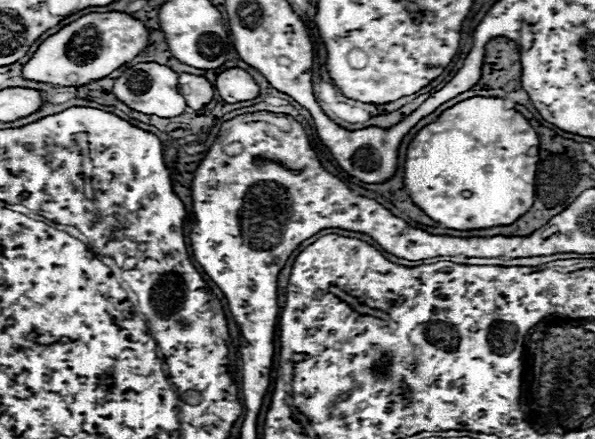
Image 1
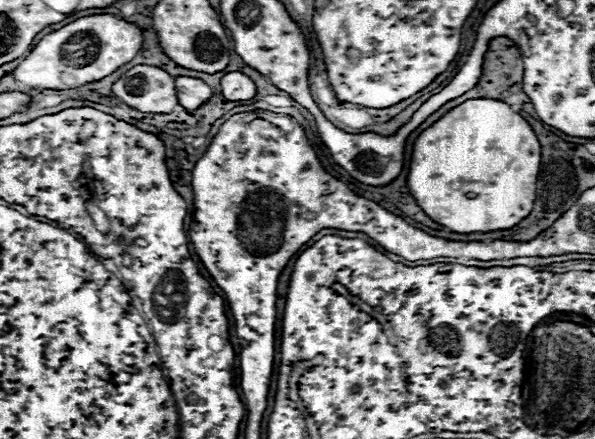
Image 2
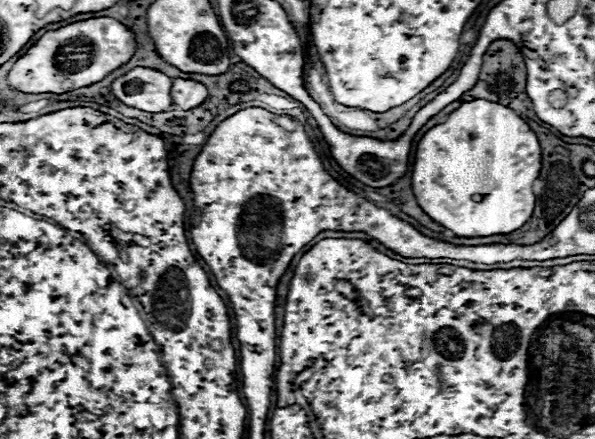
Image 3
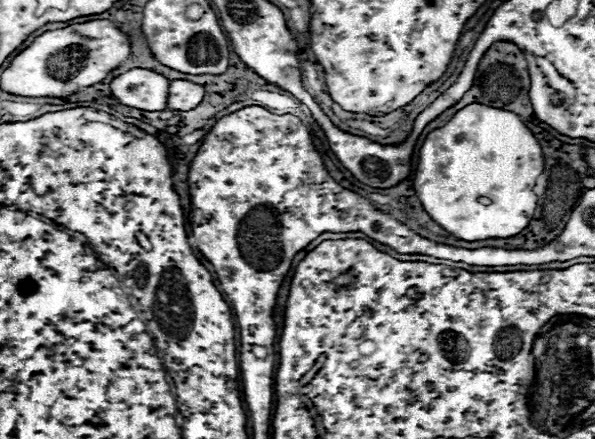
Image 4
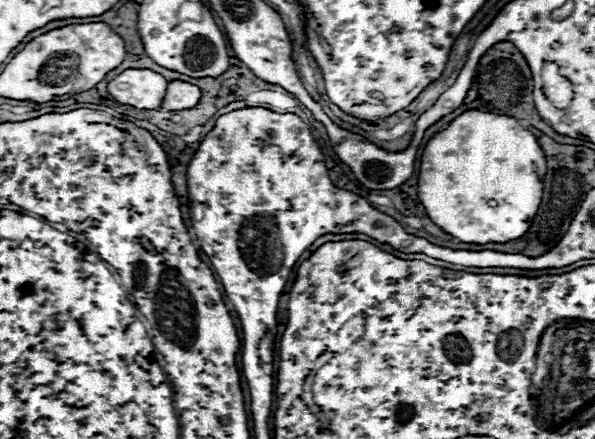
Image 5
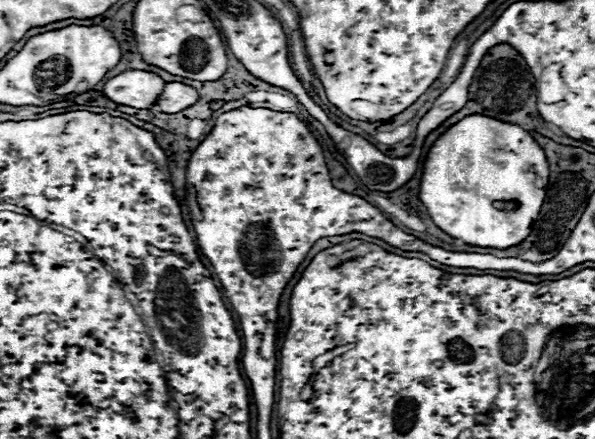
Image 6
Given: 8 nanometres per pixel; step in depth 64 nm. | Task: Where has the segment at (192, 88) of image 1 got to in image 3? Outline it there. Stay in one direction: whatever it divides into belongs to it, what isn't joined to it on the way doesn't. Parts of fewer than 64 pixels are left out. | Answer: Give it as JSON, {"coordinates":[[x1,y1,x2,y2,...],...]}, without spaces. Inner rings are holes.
{"coordinates":[[172,80,172,102,182,110,192,110,200,106,208,98,208,90,204,84,194,80]]}

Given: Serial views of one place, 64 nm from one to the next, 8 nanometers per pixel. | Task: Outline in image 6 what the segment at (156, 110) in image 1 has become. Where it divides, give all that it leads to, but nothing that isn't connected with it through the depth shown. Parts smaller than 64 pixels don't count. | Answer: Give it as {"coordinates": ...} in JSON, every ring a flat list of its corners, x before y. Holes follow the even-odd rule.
{"coordinates":[[128,70,110,78,104,84,102,92,116,104,132,106,138,110,150,110,162,94,164,86,166,82,152,72]]}

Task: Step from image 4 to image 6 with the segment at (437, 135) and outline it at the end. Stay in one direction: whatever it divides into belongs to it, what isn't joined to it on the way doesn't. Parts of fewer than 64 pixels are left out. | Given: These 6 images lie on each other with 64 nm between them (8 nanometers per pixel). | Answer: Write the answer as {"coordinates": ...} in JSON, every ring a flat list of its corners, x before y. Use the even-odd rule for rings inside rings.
{"coordinates":[[472,114,448,128,430,148,428,158,424,162,420,200,426,206,434,224,452,238,460,238,466,244,480,248,506,250,528,238,530,226,538,218,540,206,546,198,548,174,550,168,544,150,526,130,522,130,516,124]]}

